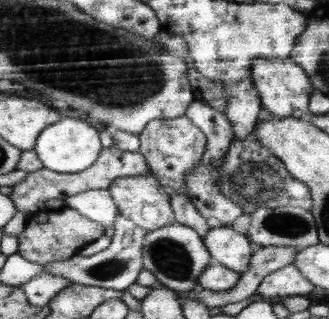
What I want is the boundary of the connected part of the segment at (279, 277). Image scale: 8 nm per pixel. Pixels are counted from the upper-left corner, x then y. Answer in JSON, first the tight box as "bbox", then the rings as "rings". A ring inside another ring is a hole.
{"bbox":[257,263,312,300],"rings":[[[292,263],[267,276],[258,287],[257,293],[264,297],[264,300],[270,300],[288,295],[307,295],[310,291],[312,282]]]}

